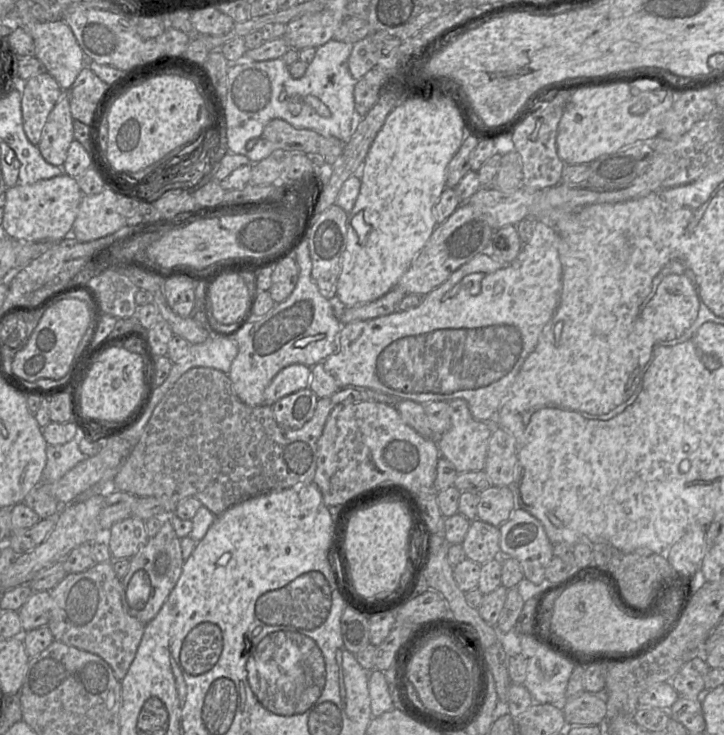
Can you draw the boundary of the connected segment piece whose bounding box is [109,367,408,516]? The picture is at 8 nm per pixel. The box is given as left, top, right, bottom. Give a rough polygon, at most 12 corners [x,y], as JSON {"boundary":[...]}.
{"boundary":[[214,368],[185,372],[110,489],[215,516],[313,482],[344,387],[285,428]]}

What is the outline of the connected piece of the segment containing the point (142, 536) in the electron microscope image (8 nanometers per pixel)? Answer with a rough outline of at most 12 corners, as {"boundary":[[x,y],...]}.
{"boundary":[[145,521],[112,525],[113,560],[131,559],[147,541]]}

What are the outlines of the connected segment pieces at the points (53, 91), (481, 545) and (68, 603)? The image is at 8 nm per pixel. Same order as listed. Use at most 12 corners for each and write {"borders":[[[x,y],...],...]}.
{"borders":[[[48,72],[22,85],[24,132],[38,145],[47,118],[61,97]],[[475,519],[461,545],[482,565],[502,554],[499,527]],[[112,561],[51,591],[54,640],[104,659],[121,682],[146,624]]]}

